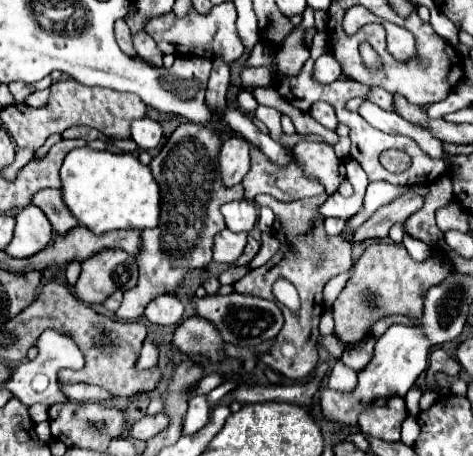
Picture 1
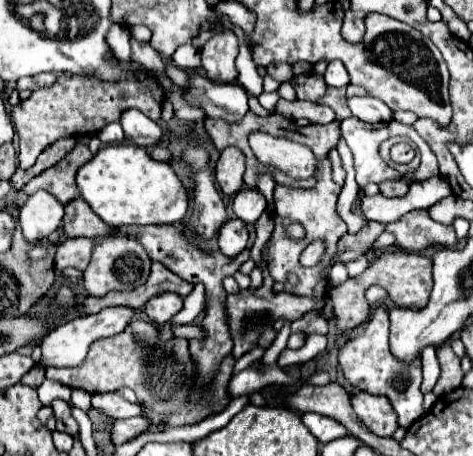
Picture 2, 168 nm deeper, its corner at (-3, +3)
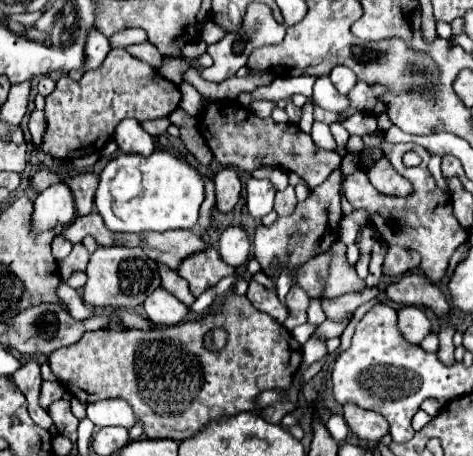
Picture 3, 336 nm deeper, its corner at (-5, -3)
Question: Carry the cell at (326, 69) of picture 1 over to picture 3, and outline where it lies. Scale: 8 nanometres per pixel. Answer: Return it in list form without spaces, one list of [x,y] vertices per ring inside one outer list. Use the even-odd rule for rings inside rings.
[[[336,66],[330,72],[330,80],[332,80],[332,84],[336,86],[336,90],[340,94],[348,94],[354,88],[354,84],[356,84],[354,72],[350,72],[350,68],[346,68],[346,66]]]

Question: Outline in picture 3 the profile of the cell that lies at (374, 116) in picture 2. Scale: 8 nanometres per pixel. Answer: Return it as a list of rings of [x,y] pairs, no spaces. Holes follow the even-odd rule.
[[[322,76],[318,78],[318,82],[314,84],[314,96],[312,96],[314,104],[324,108],[324,110],[330,110],[330,112],[342,112],[346,110],[350,104],[348,104],[348,98],[344,94],[340,94],[328,76]]]

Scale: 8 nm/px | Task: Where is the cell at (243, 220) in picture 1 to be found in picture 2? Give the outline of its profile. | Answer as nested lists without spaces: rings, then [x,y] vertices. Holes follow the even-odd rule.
[[[242,188],[232,200],[232,210],[242,222],[254,224],[260,218],[260,214],[266,210],[266,200],[260,194],[260,190]]]

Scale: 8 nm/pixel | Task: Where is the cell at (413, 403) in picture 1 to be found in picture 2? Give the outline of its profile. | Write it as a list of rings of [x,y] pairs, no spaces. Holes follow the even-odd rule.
[[[424,348],[422,352],[422,386],[420,390],[426,394],[434,388],[436,380],[440,376],[440,364],[436,358],[436,348]]]

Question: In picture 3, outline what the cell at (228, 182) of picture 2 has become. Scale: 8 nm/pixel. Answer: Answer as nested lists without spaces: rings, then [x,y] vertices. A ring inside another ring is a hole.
[[[224,168],[222,172],[216,174],[214,184],[216,184],[216,208],[226,214],[236,206],[240,198],[242,182],[232,168]]]

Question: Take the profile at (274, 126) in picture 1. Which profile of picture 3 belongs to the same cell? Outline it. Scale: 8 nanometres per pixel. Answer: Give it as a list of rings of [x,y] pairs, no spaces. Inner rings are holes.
[[[358,113],[348,119],[344,119],[342,124],[351,135],[359,135],[361,137],[377,129],[377,119],[373,114]]]

